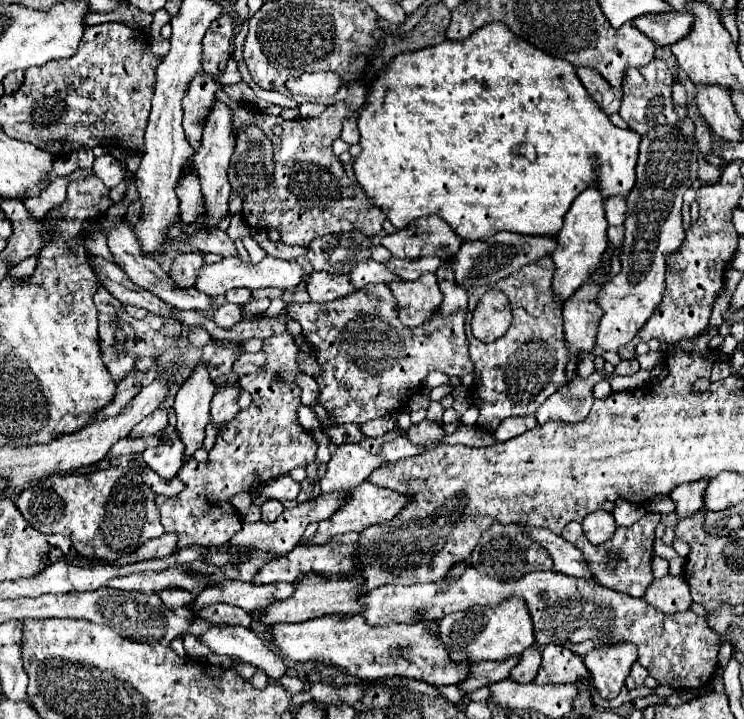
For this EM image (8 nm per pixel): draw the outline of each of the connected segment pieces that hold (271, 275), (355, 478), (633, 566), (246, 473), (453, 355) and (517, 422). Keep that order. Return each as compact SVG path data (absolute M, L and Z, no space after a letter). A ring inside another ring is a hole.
M228 256L228 258L220 260L220 262L216 262L216 264L202 266L194 288L198 292L210 294L210 296L226 294L232 288L248 288L248 290L254 290L254 288L282 288L282 290L290 290L290 288L296 288L302 282L302 276L304 276L304 270L296 260L286 262L286 260L266 256L258 264L246 264L238 256L232 256L232 258Z
M342 444L328 462L328 472L320 478L322 492L348 492L362 484L380 464L380 456L370 454L360 444Z
M646 512L630 528L616 528L614 536L606 544L600 544L600 546L594 546L594 544L590 544L590 540L586 540L586 536L582 532L582 526L578 522L570 522L562 530L562 538L568 540L570 544L574 544L584 554L586 562L590 564L592 578L598 584L602 584L606 588L612 588L616 592L628 594L628 596L642 598L646 588L654 580L650 562L652 562L652 546L654 546L654 528L658 526L658 522L660 522L660 514Z
M274 334L264 342L270 364L250 376L242 376L238 382L250 392L252 404L240 410L230 424L222 424L216 436L214 448L208 452L208 462L198 462L194 458L186 460L180 468L178 478L186 484L182 490L182 502L158 496L156 506L162 516L162 526L166 532L178 534L178 548L204 546L214 548L226 544L240 528L240 516L232 506L232 498L240 492L252 494L260 482L270 478L290 474L292 468L308 466L316 458L316 444L310 434L296 422L296 408L300 406L300 388L292 384L294 376L300 374L296 364L296 344L294 338L284 334ZM276 374L282 374L288 382L276 384Z
M444 262L436 272L440 288L444 292L442 312L438 312L438 316L434 316L430 324L422 324L422 328L406 328L404 324L400 324L396 300L388 284L368 284L366 288L360 288L350 296L342 296L342 300L332 300L330 304L294 302L286 308L286 314L302 326L302 336L306 336L306 342L314 348L316 362L322 366L322 374L316 378L320 390L316 402L332 414L335 425L363 424L378 416L396 412L400 406L404 406L406 396L418 390L426 374L432 370L440 370L448 376L464 376L474 370L474 364L468 356L468 340L464 334L468 298L466 290L454 284L454 272L450 268L450 262Z
M534 416L506 418L506 420L498 426L498 430L494 432L494 438L496 438L498 442L504 442L504 440L510 440L510 438L514 438L514 436L520 436L520 434L524 434L526 430L532 430L532 428L536 428L536 426L538 426L538 422L536 422Z

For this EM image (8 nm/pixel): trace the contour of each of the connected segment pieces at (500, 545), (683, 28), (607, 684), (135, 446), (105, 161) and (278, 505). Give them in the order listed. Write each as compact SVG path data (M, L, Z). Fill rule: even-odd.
M494 524L488 532L484 532L482 540L476 544L474 552L468 558L470 566L474 566L474 568L478 568L478 572L488 574L494 580L502 580L502 582L516 582L532 570L552 570L554 564L552 564L550 556L546 554L546 550L540 548L536 542L532 542L518 526L522 526L522 524L508 524L508 526Z
M666 12L666 16L638 16L634 24L656 44L670 46L690 32L694 16L690 12Z
M614 644L588 652L584 656L584 664L590 672L594 688L604 700L618 696L624 688L624 680L636 662L638 652L634 644Z
M146 436L146 438L122 438L120 442L116 442L110 452L110 456L124 456L124 454L140 454L144 452L148 446L156 446L158 444L158 436Z
M102 154L94 160L94 174L108 186L114 188L120 184L120 180L124 178L124 172L120 168L120 162L112 156L112 154Z
M266 500L260 510L262 510L264 522L274 522L284 512L284 504L280 500Z

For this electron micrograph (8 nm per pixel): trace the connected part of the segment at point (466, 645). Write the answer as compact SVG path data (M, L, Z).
M508 598L496 608L474 606L466 612L454 612L440 620L440 640L454 662L484 662L506 660L520 656L530 644L534 644L532 620L526 604L520 598Z

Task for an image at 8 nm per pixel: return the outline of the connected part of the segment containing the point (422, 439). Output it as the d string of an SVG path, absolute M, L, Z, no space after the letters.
M422 420L420 424L412 424L408 428L408 438L420 452L434 450L434 446L438 446L440 440L444 438L444 428L442 426L444 426L442 422Z

